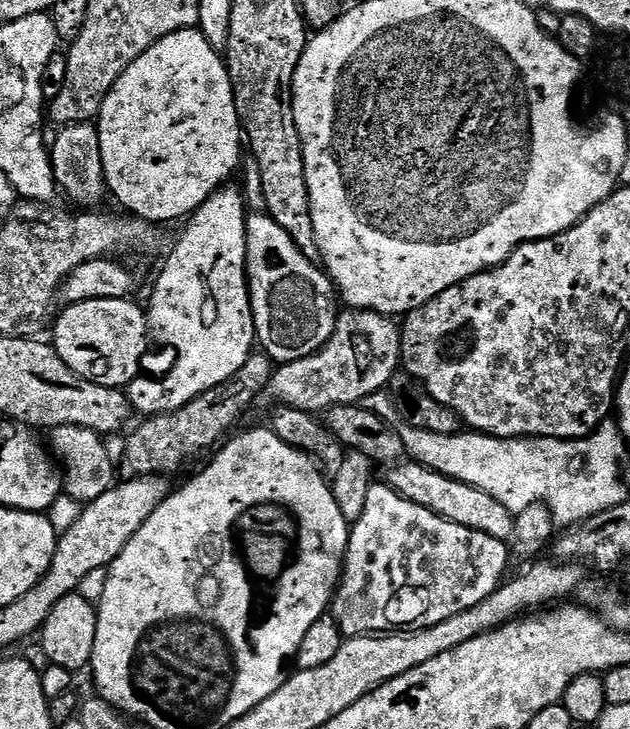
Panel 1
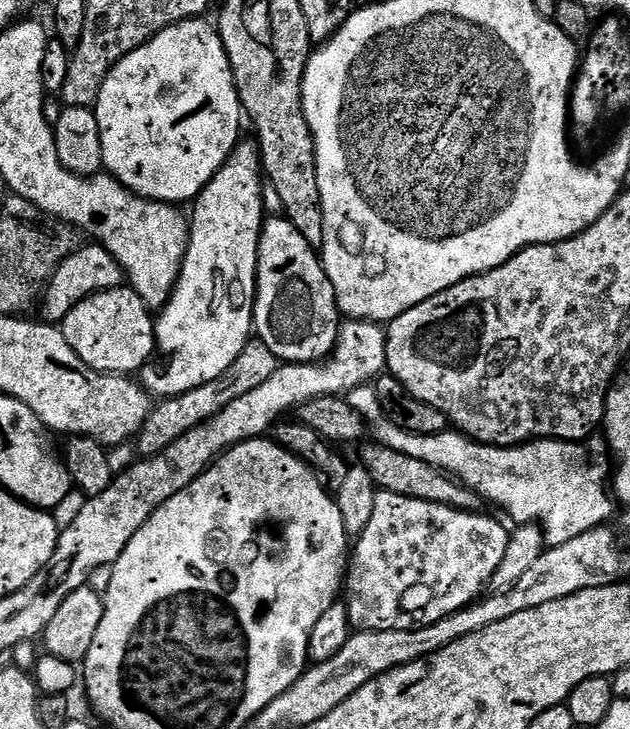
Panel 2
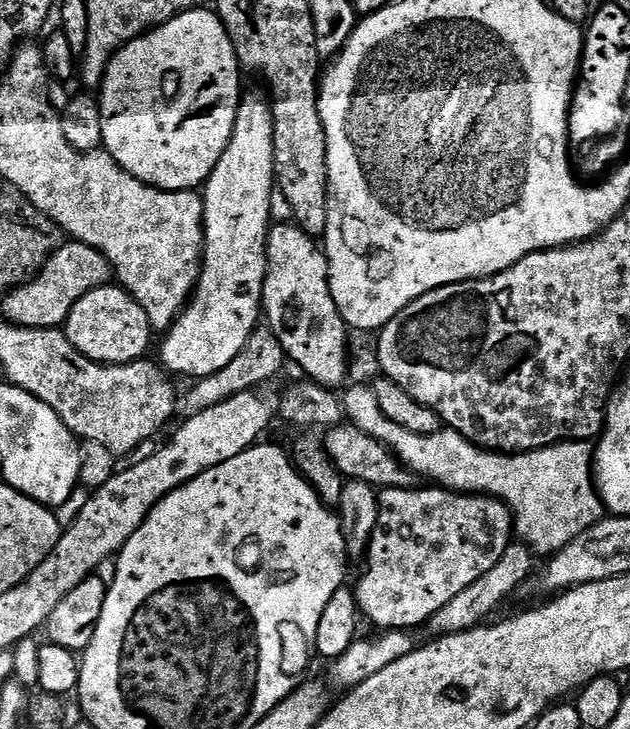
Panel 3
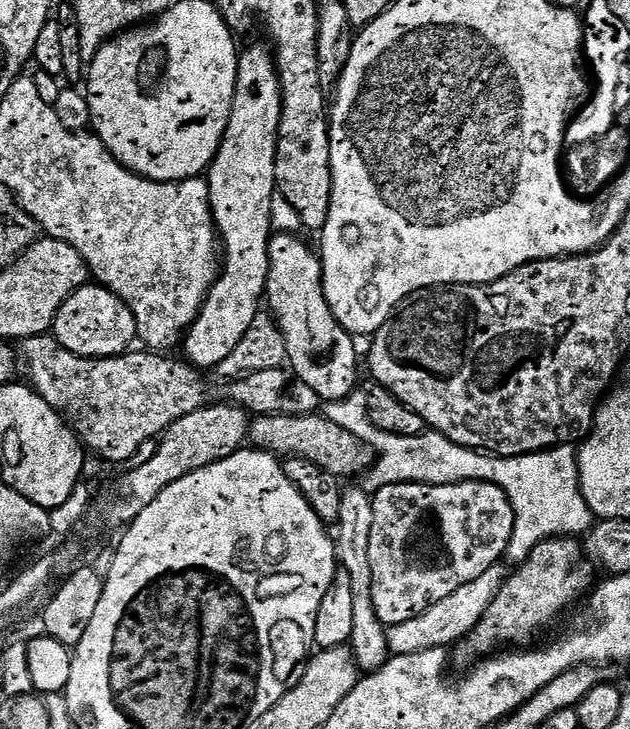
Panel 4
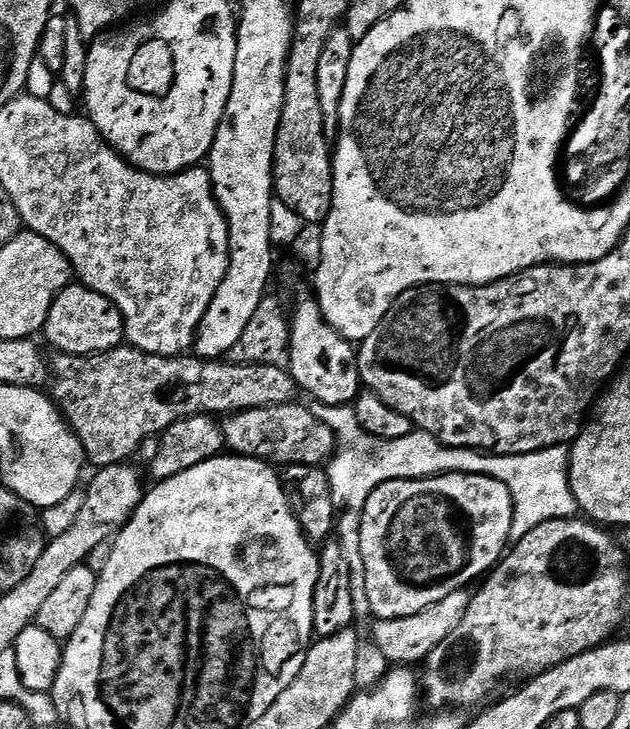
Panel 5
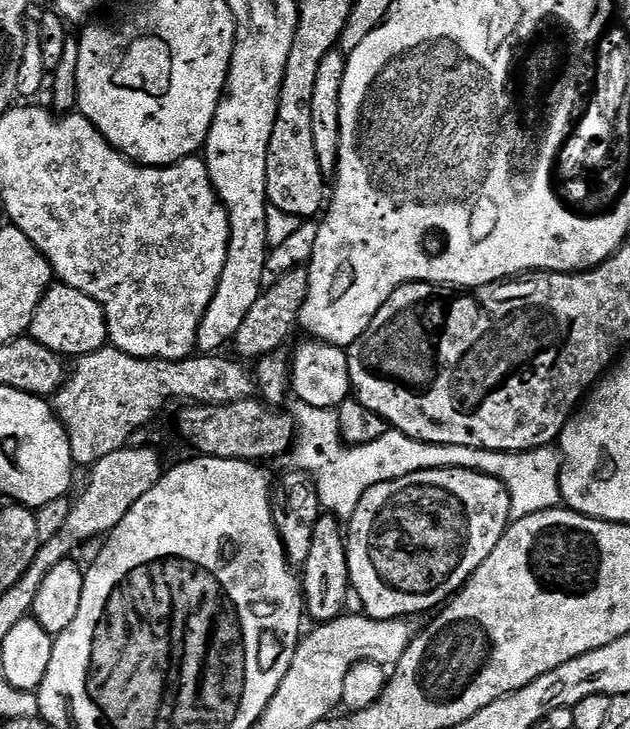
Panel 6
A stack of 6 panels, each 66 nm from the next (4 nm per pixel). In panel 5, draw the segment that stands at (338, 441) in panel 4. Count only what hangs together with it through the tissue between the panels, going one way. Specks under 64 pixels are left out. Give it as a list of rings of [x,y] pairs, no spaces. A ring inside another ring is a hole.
[[[300,402],[283,404],[282,406],[262,406],[245,412],[234,412],[225,415],[222,420],[224,429],[224,446],[229,453],[237,456],[254,456],[266,464],[306,464],[302,466],[324,466],[336,455],[338,443],[332,433],[333,425],[328,422],[320,424],[320,420],[308,408],[303,408]]]

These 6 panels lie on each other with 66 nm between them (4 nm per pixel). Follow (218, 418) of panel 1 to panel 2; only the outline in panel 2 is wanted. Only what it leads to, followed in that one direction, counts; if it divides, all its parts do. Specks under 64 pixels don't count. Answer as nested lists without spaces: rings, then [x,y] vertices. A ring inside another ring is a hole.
[[[258,338],[249,339],[242,354],[234,360],[230,370],[226,370],[226,374],[222,374],[218,378],[214,378],[214,382],[206,382],[182,396],[161,399],[153,407],[146,422],[140,427],[139,455],[144,458],[157,456],[178,438],[182,438],[190,430],[197,428],[199,424],[204,424],[210,418],[217,416],[223,408],[230,406],[230,402],[234,402],[236,398],[242,398],[242,394],[250,394],[250,390],[254,390],[254,386],[262,386],[262,382],[266,382],[266,378],[270,378],[270,374],[274,374],[277,367],[278,361],[270,350],[270,346],[266,346]]]

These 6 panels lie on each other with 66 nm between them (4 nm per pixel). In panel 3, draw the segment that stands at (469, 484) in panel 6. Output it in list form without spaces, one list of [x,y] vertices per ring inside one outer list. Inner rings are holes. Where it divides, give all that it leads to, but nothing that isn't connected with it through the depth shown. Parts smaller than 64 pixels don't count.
[[[413,486],[411,488],[385,488],[379,493],[380,513],[376,519],[376,525],[372,531],[372,537],[368,539],[368,547],[366,549],[366,561],[368,565],[364,568],[364,573],[360,576],[360,581],[354,584],[354,595],[356,598],[357,609],[368,620],[373,620],[380,630],[411,630],[419,624],[424,625],[431,621],[432,616],[446,606],[446,602],[450,602],[450,598],[456,598],[458,594],[462,594],[462,590],[466,590],[466,586],[470,586],[474,582],[478,582],[478,578],[482,578],[482,574],[486,574],[486,570],[490,570],[494,566],[494,562],[498,562],[498,558],[502,558],[502,554],[508,549],[510,537],[513,535],[513,517],[510,515],[509,509],[505,507],[501,501],[487,494],[461,494],[451,491],[443,486],[428,486],[432,488],[419,488]]]

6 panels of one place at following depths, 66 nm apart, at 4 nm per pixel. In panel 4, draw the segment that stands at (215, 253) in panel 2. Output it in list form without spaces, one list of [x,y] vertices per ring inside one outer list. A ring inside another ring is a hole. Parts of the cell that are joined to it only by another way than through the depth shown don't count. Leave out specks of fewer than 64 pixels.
[[[256,44],[253,48],[248,48],[239,53],[240,65],[238,66],[238,74],[236,75],[236,93],[234,94],[234,102],[230,110],[230,122],[226,126],[226,134],[222,138],[222,142],[215,149],[216,157],[211,157],[210,167],[206,173],[208,181],[208,201],[212,204],[212,218],[216,226],[219,239],[222,241],[222,271],[216,277],[216,283],[208,292],[208,296],[204,299],[204,304],[200,308],[196,321],[188,328],[188,331],[182,341],[182,349],[188,357],[187,363],[195,366],[197,369],[208,370],[215,369],[217,364],[221,364],[226,358],[226,354],[230,354],[230,350],[234,350],[234,346],[238,346],[238,342],[242,342],[242,338],[246,334],[246,330],[250,330],[250,326],[254,322],[254,318],[261,311],[262,301],[266,296],[268,286],[268,241],[273,235],[272,229],[272,192],[277,191],[276,187],[276,135],[278,134],[278,126],[280,125],[280,75],[276,72],[276,61],[273,53],[267,47]]]

